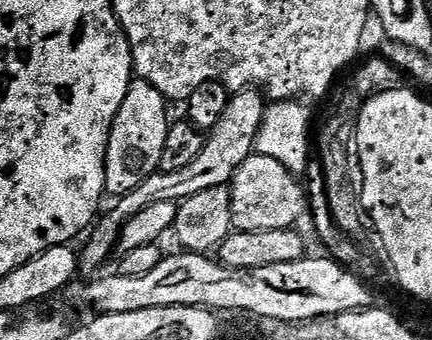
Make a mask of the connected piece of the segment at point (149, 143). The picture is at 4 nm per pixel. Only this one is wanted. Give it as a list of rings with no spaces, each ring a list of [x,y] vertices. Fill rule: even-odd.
[[[133,78],[126,99],[112,122],[107,147],[108,179],[120,189],[121,196],[136,190],[145,179],[152,177],[161,168],[171,125],[166,107],[167,98],[157,88],[145,80]]]

